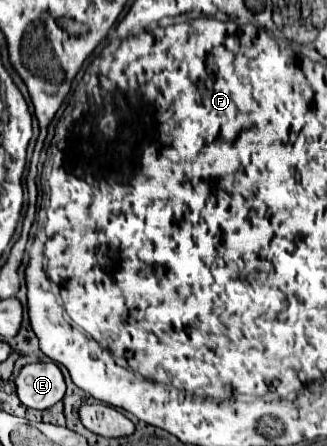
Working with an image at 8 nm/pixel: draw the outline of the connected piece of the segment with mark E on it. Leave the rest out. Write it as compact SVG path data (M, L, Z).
M54 361L26 365L16 379L16 387L20 401L32 409L50 409L66 393L64 375Z

